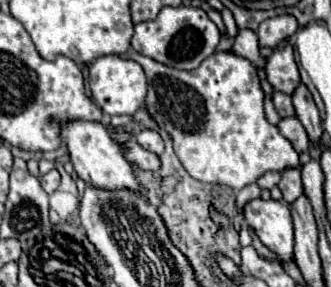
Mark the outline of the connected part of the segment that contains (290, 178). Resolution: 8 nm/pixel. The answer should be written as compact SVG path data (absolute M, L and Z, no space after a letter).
M296 166L296 168L284 168L280 174L282 174L282 178L280 178L280 182L278 182L278 188L280 188L284 200L286 200L286 202L296 200L296 196L300 196L300 192L302 192L300 166Z

